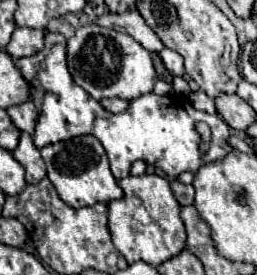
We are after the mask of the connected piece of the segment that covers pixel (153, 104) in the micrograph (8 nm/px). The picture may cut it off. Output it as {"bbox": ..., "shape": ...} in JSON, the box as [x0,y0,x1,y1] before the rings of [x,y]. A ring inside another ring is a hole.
{"bbox":[16,32,234,180],"shape":[[[48,32],[46,48],[38,56],[44,58],[42,64],[40,66],[34,62],[30,64],[28,60],[26,64],[30,68],[24,66],[24,58],[16,60],[16,66],[22,70],[22,74],[32,72],[32,76],[28,76],[32,90],[38,90],[38,88],[42,90],[42,108],[40,108],[40,116],[38,116],[36,130],[34,130],[36,148],[44,148],[48,144],[68,140],[74,136],[92,134],[102,142],[110,158],[112,174],[116,180],[128,176],[130,166],[136,160],[144,160],[146,164],[160,168],[166,176],[180,176],[182,172],[196,174],[200,166],[222,160],[224,156],[234,152],[234,148],[228,144],[230,126],[218,114],[210,116],[198,110],[192,112],[188,98],[178,96],[178,94],[156,96],[154,92],[150,92],[140,98],[134,98],[130,106],[120,114],[112,114],[104,110],[92,96],[88,96],[88,92],[84,92],[72,80],[66,68],[66,40],[62,34]],[[200,120],[206,122],[212,130],[212,140],[210,140],[210,148],[206,150],[206,154],[200,154],[202,140],[200,140],[200,134],[196,132],[196,122]]]}

